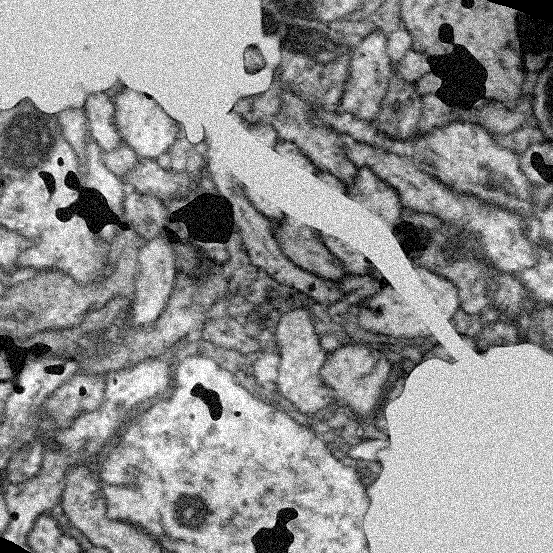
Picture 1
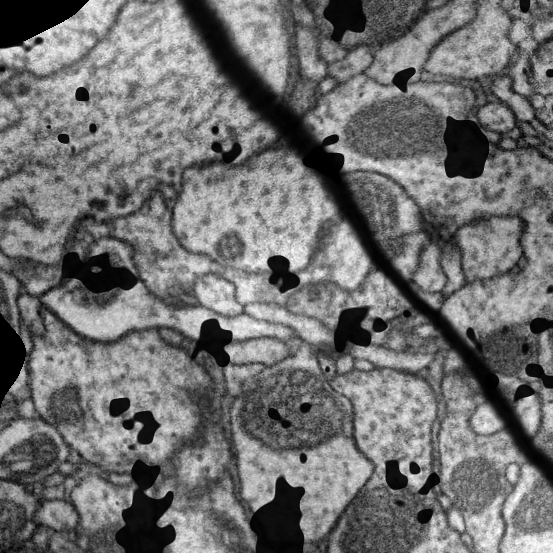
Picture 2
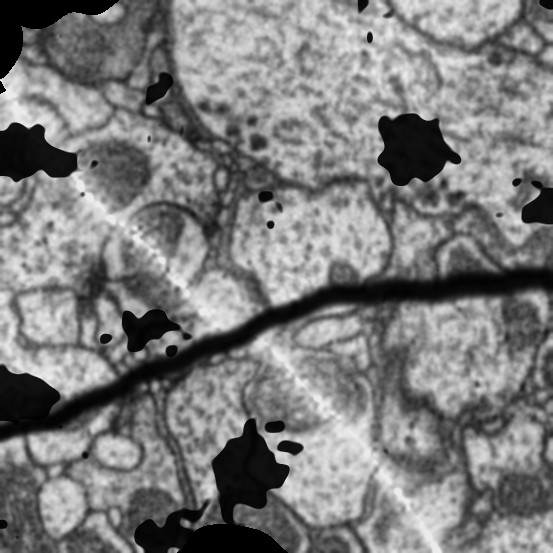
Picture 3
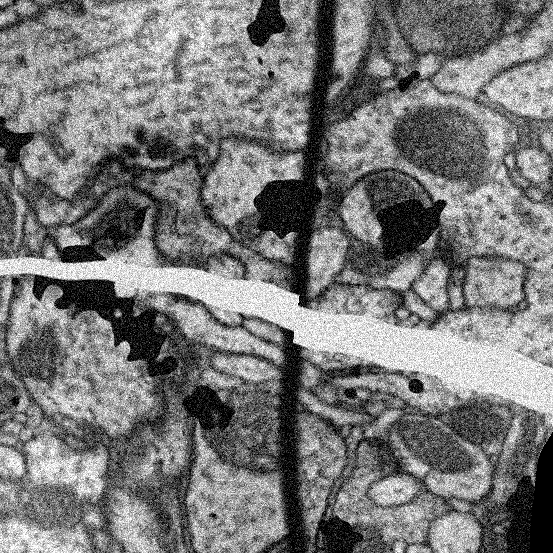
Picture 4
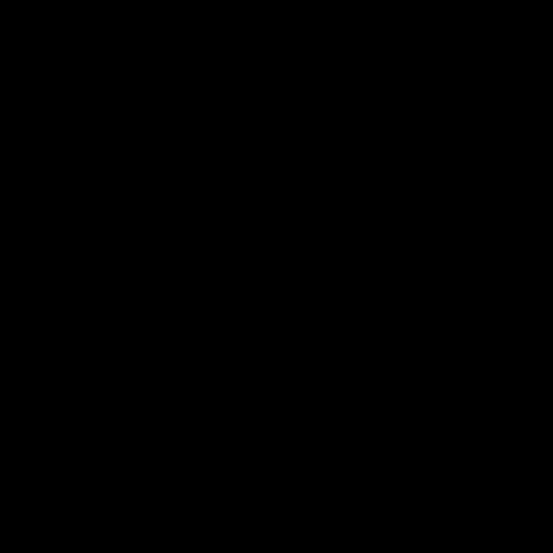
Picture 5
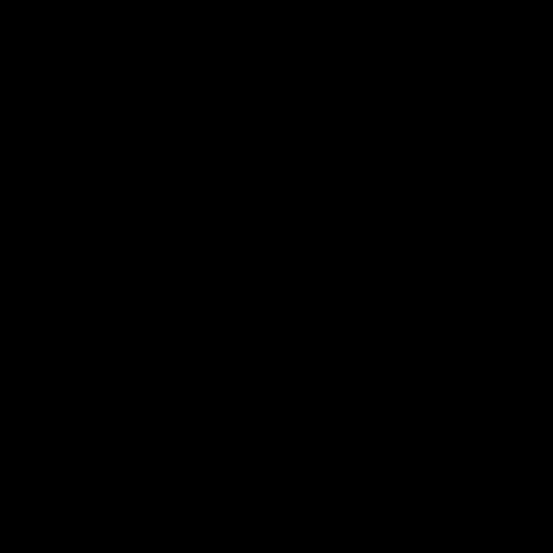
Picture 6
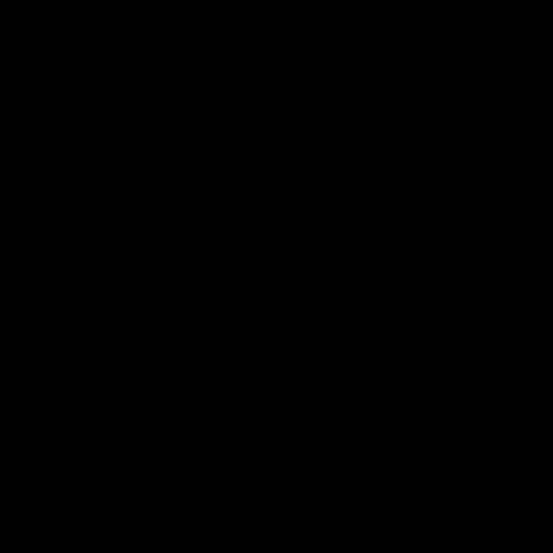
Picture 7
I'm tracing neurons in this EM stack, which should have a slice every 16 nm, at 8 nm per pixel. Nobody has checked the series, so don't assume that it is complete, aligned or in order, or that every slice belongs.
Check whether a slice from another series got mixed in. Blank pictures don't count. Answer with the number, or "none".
1

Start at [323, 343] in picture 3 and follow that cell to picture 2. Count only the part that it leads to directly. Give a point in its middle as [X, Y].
[263, 350]

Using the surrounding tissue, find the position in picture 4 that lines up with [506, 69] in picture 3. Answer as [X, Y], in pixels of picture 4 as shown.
[68, 19]

